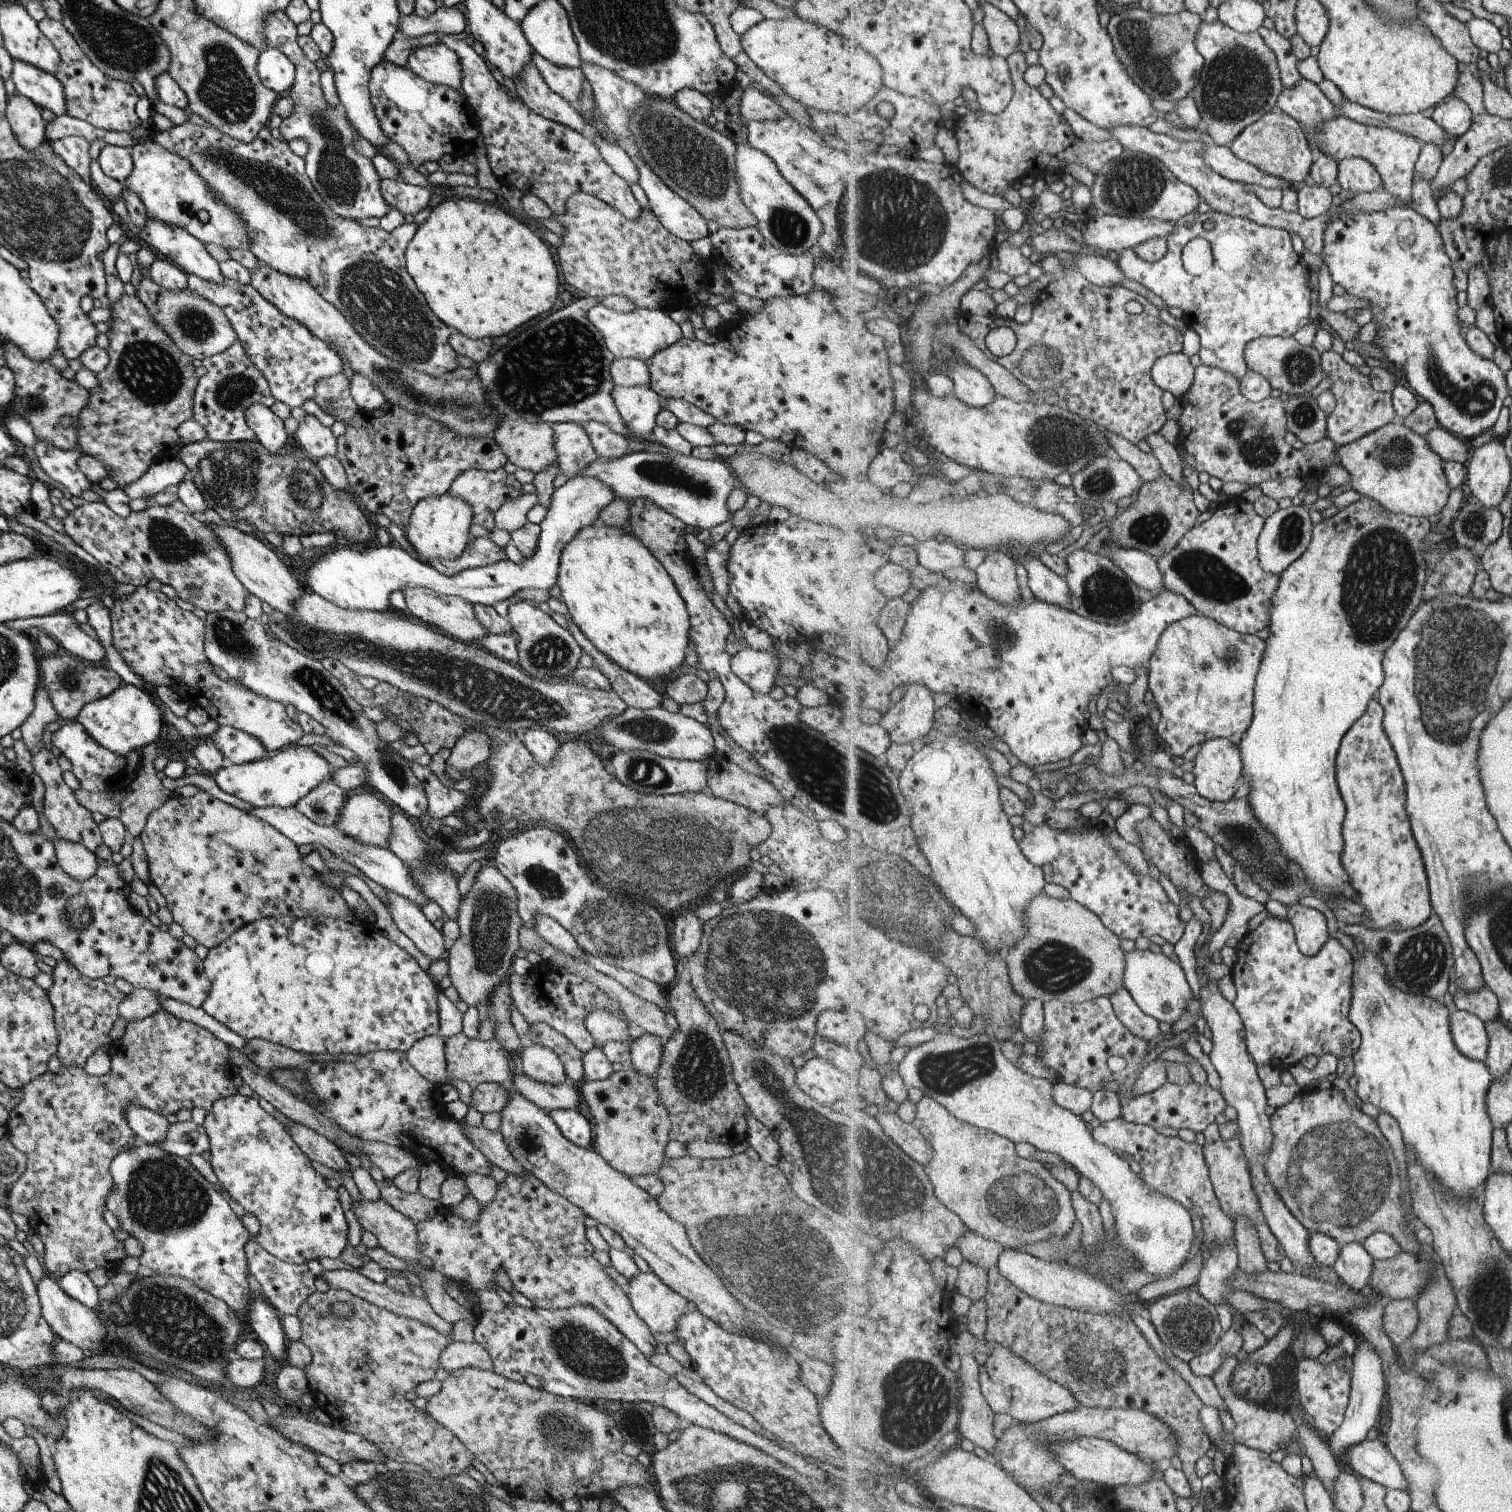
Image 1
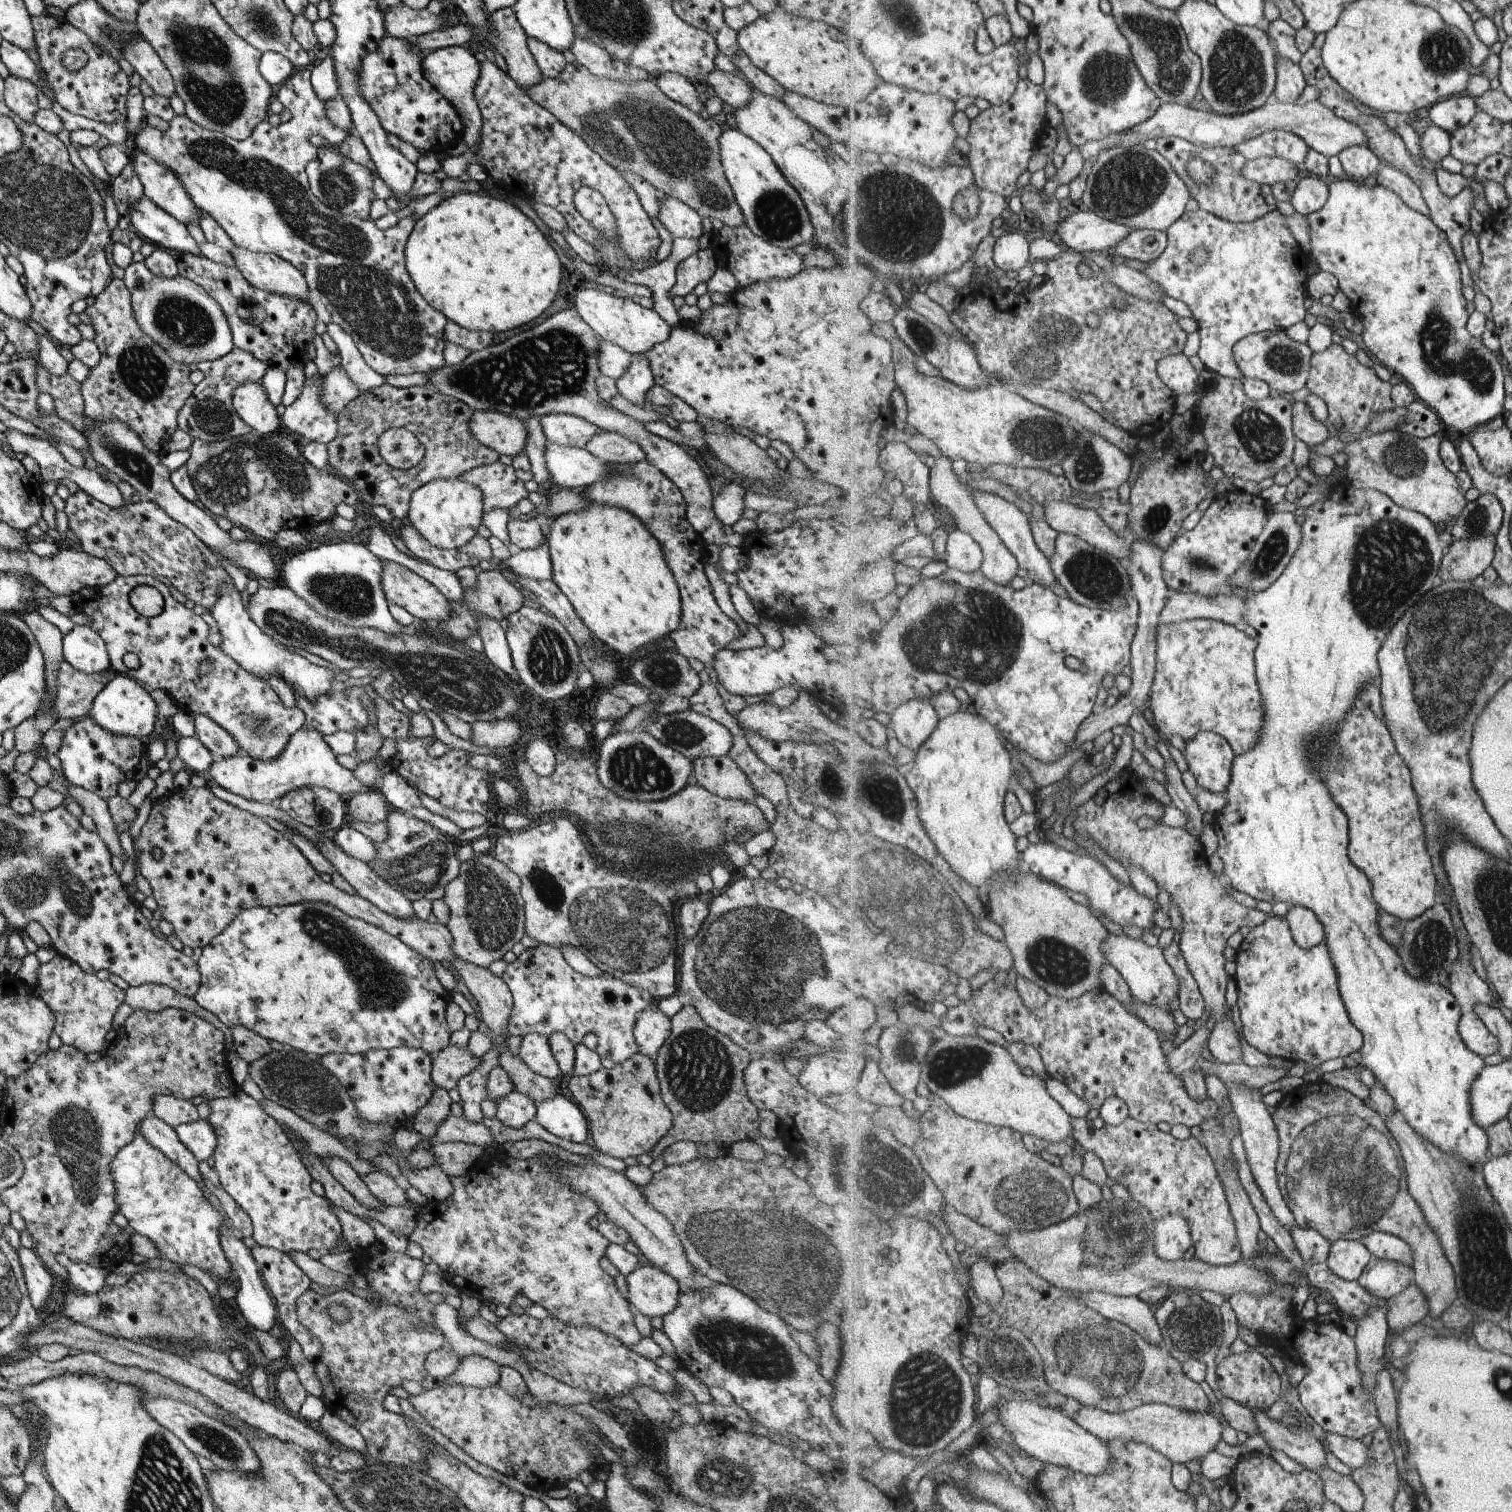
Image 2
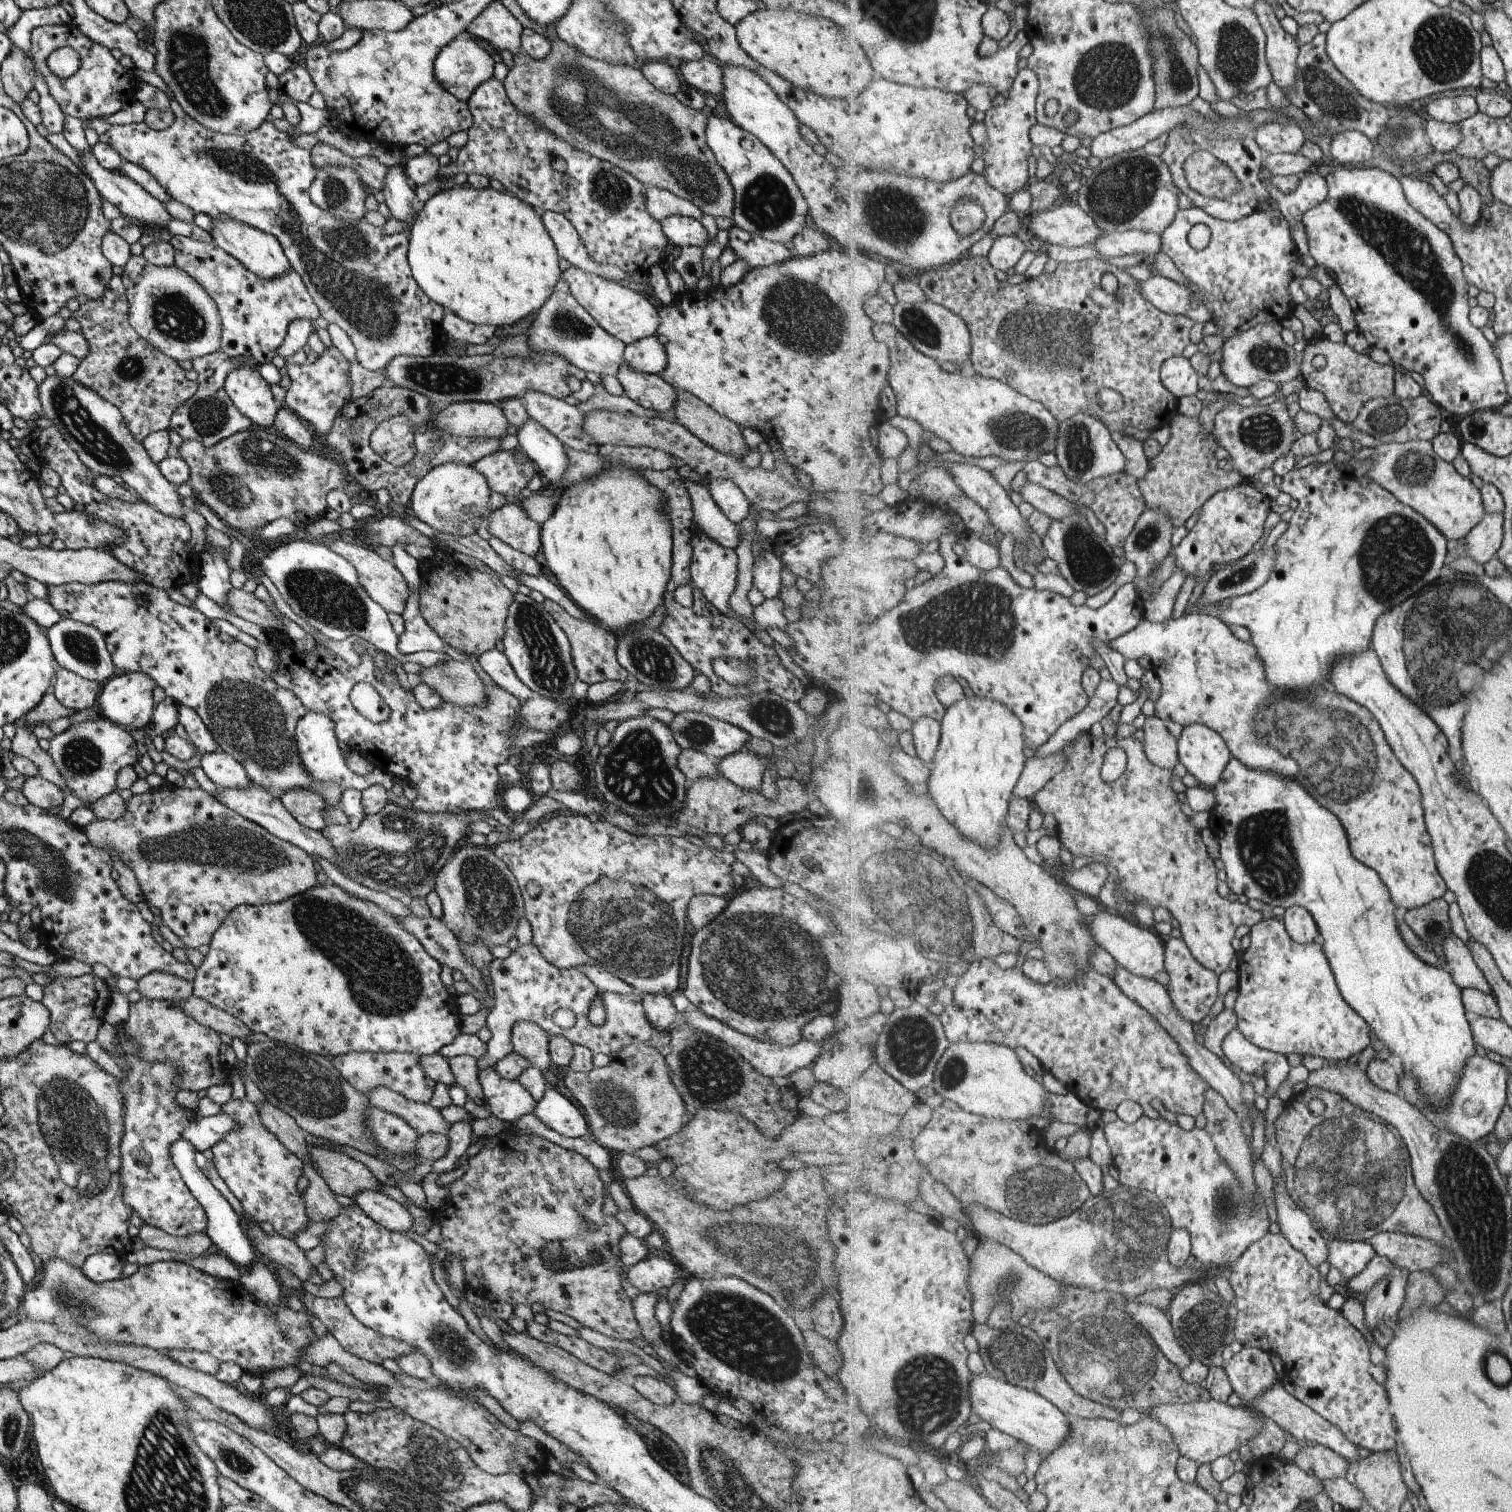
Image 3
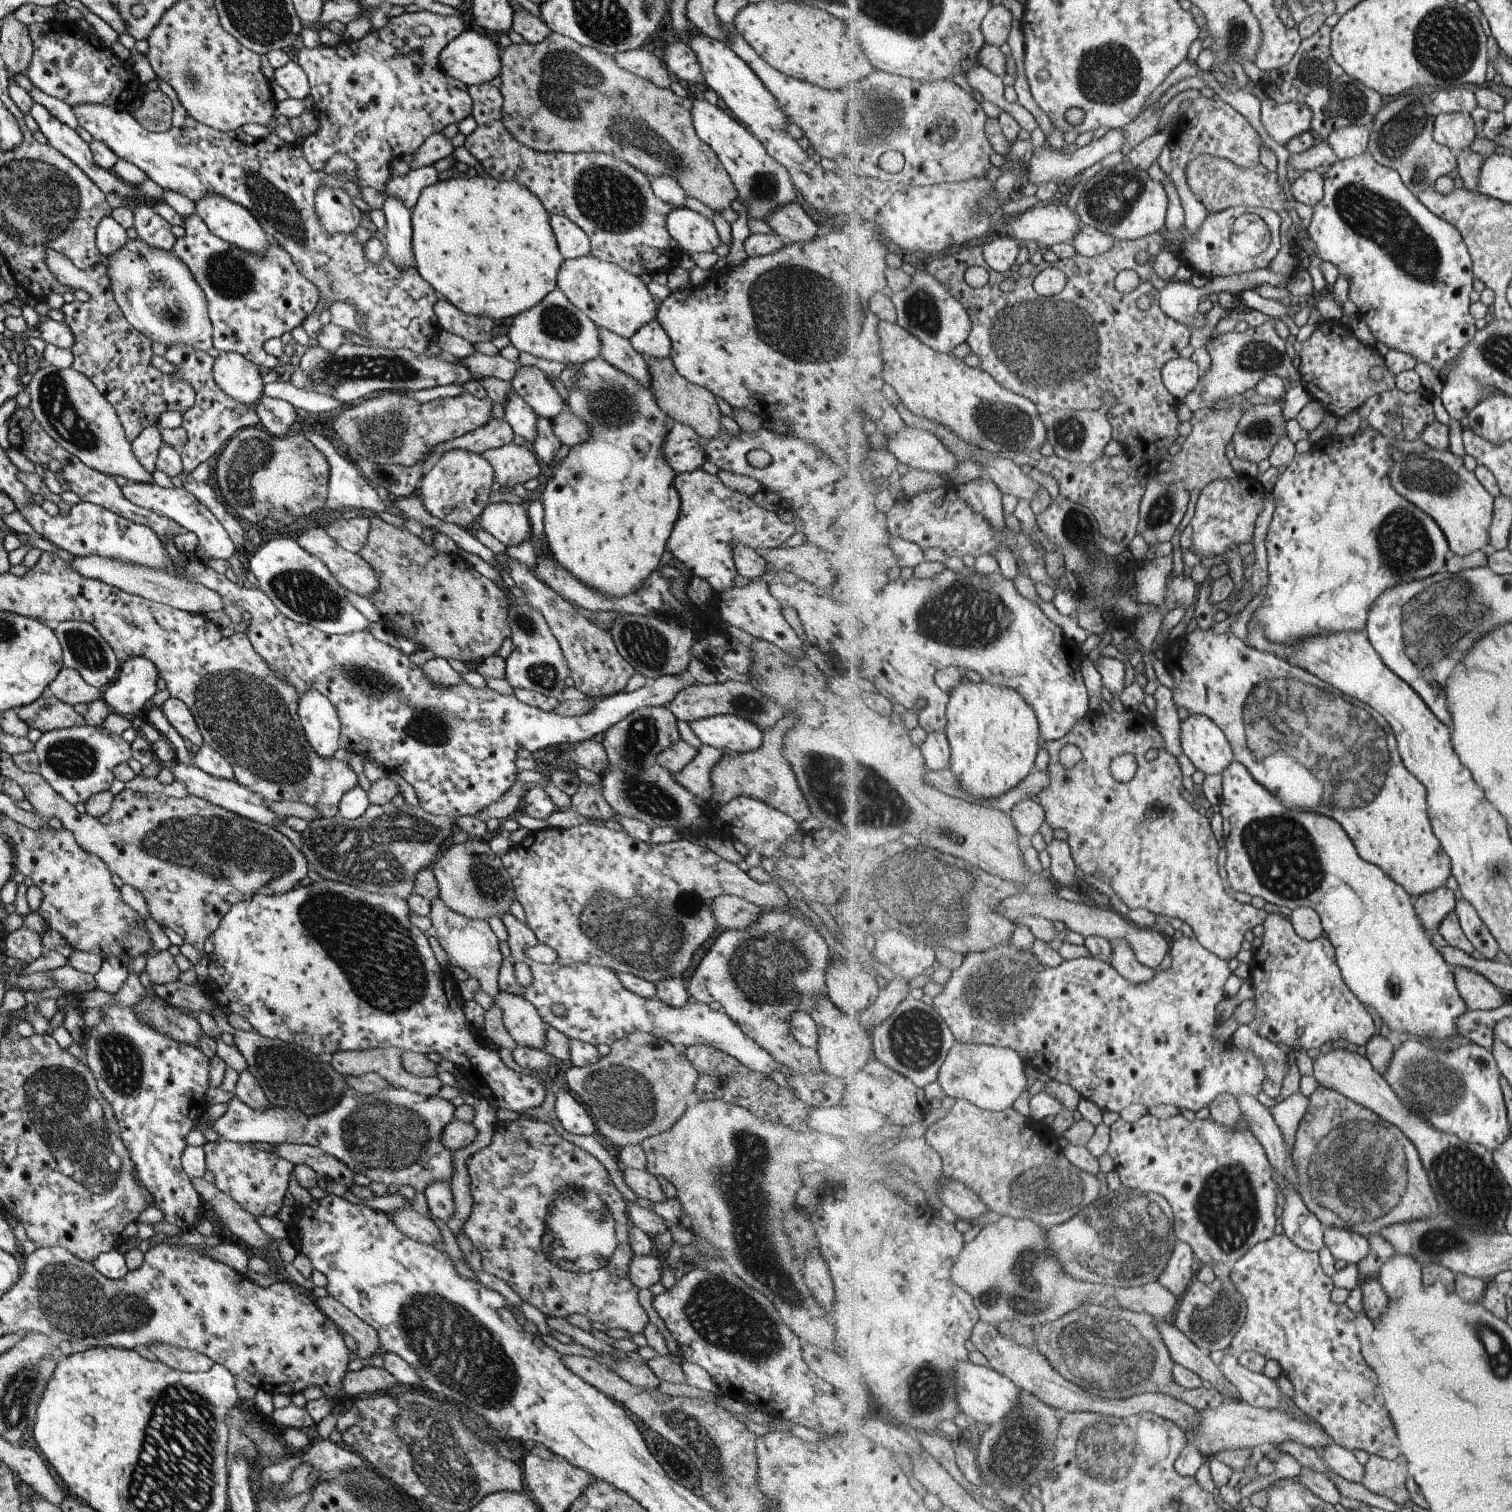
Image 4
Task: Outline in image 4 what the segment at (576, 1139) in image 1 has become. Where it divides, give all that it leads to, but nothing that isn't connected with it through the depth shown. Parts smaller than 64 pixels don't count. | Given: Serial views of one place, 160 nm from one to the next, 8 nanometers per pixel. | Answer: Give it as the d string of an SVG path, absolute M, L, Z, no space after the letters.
M559 1088L554 1095L554 1113L563 1129L574 1135L595 1135L595 1126L588 1112L568 1090Z

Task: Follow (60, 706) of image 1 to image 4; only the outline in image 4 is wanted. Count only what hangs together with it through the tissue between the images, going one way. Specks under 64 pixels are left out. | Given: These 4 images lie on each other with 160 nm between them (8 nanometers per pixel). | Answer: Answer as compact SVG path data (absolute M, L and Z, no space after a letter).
M73 668L60 669L48 687L55 699L71 706L77 703L88 705L102 696L102 691L86 684Z

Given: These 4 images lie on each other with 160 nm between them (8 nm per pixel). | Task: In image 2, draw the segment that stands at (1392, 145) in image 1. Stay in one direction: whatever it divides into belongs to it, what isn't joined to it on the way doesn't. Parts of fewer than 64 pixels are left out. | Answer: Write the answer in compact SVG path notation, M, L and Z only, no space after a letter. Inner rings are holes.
M1274 97L1257 110L1235 116L1224 115L1213 110L1199 110L1179 103L1162 103L1158 112L1149 120L1124 131L1120 136L1120 141L1114 147L1139 145L1145 140L1156 140L1157 138L1181 137L1196 145L1233 149L1244 141L1275 129L1285 129L1299 135L1307 141L1311 149L1318 150L1328 157L1338 156L1346 148L1355 145L1368 146L1367 135L1359 125L1339 118L1319 101L1312 100L1304 105L1296 105L1295 103L1282 103ZM1383 163L1377 182L1394 190L1412 209L1427 216L1432 213L1419 185L1405 171Z

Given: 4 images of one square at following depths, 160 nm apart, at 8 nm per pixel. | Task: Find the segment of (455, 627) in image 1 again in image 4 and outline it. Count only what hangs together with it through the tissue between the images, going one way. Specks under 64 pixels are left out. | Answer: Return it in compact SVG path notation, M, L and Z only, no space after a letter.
M321 526L301 532L295 542L319 558L343 589L363 598L377 594L379 580L375 570L371 570L371 566L359 554L341 548L331 536L325 534Z

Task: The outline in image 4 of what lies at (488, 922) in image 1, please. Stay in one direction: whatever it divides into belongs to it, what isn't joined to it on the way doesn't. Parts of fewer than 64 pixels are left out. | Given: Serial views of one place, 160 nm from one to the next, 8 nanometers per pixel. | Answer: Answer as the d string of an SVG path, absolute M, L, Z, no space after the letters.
M470 838L467 842L447 846L441 857L431 866L431 874L437 882L438 898L449 910L469 918L483 920L507 914L515 900L509 874L505 872L499 857L489 848L486 838Z

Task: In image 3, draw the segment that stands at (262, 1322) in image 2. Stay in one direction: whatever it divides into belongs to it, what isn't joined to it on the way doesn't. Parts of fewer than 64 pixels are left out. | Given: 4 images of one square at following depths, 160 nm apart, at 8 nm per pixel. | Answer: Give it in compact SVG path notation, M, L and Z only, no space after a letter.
M179 1138L174 1143L171 1143L169 1156L185 1186L204 1210L206 1218L204 1233L210 1238L212 1249L225 1255L231 1262L245 1270L253 1262L254 1248L246 1237L243 1228L241 1228L241 1220L237 1218L237 1214L235 1214L231 1205L225 1201L218 1190L213 1188L213 1185L197 1168L194 1161L195 1151L195 1147L188 1140Z

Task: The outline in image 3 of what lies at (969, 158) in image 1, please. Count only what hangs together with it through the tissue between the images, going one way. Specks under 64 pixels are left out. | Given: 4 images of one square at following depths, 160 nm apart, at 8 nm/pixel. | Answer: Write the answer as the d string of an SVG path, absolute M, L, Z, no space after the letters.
M1028 66L1019 71L1014 85L1004 105L991 107L985 113L983 122L987 128L988 138L983 144L986 150L983 160L985 170L983 176L991 186L1012 196L1032 182L1029 174L1029 152L1033 150L1033 142L1029 138L1029 128L1038 123L1036 102L1038 101L1040 82L1038 74Z

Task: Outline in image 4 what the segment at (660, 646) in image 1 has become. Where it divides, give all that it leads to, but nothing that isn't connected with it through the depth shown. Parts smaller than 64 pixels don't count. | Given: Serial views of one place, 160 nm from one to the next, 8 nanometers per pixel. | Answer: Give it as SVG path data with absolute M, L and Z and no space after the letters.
M597 356L597 358L593 358L593 360L589 360L589 362L581 364L581 366L575 366L572 370L575 370L577 375L574 378L564 380L568 389L564 405L571 415L579 418L579 421L582 421L585 425L589 425L588 438L567 450L565 457L552 470L553 476L550 476L550 479L545 482L546 484L542 488L542 493L540 494L540 502L543 506L542 537L547 541L549 556L556 561L556 564L568 570L568 573L573 574L587 587L593 587L594 590L599 590L605 595L627 595L635 591L642 581L653 570L657 569L664 548L666 548L666 541L679 515L680 499L673 483L676 474L666 464L666 459L662 455L662 445L671 423L668 417L657 407L655 398L653 398L650 390L643 388L639 382L635 382L629 374L623 374L617 368L613 368L611 364L607 364L602 357Z

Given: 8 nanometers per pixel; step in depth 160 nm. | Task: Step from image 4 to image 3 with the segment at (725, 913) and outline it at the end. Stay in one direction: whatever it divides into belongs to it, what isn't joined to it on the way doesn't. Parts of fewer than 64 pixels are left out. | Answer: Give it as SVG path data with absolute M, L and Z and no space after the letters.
M695 895L691 897L686 908L686 919L694 930L703 928L711 922L728 905L728 897L720 895Z

